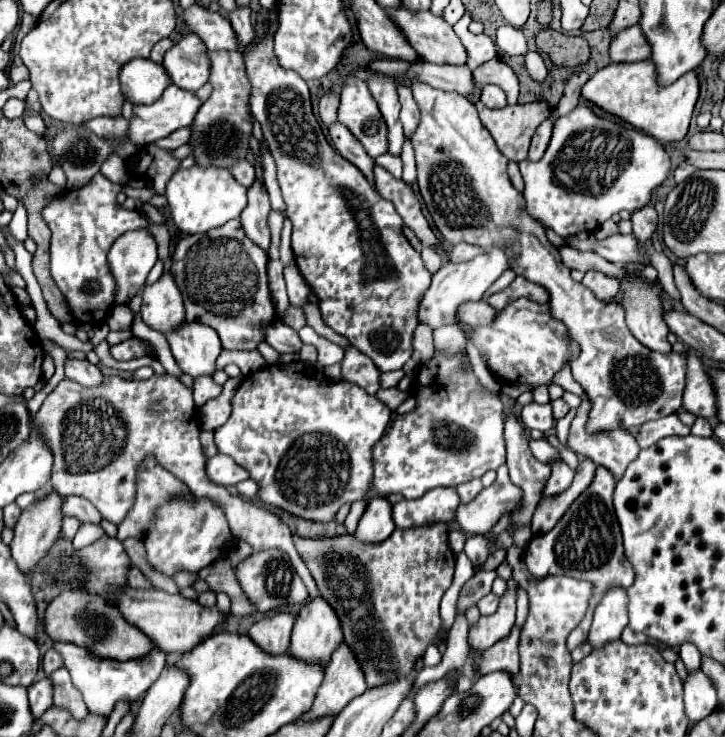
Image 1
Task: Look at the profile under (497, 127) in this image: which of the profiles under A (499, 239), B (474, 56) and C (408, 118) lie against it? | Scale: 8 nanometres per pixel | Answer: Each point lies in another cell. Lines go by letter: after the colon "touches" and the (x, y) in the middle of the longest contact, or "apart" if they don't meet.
A: touches (489, 132)
B: apart
C: apart

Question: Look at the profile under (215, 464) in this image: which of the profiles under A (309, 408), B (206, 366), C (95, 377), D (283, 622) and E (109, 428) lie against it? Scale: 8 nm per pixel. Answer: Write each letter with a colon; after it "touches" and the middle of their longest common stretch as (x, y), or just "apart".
A: touches (236, 462)
B: apart
C: apart
D: apart
E: touches (211, 479)

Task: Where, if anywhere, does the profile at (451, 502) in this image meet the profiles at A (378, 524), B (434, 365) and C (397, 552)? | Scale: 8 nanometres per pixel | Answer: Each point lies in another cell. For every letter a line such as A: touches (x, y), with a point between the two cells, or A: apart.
A: touches (392, 516)
B: touches (429, 491)
C: touches (422, 526)

